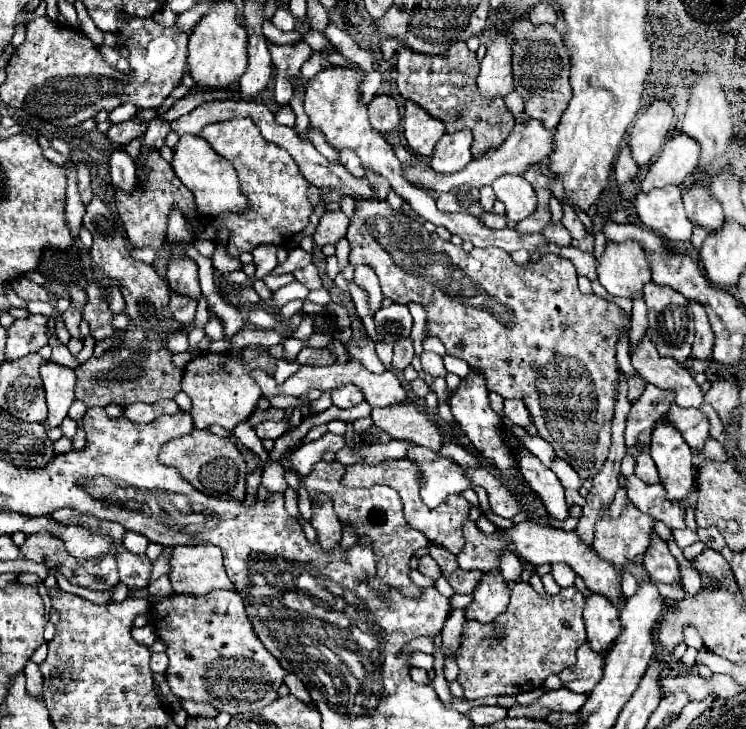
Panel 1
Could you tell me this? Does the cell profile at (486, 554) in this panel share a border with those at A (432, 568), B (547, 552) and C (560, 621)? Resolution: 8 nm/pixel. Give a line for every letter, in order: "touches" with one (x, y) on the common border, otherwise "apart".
A: apart
B: touches (506, 541)
C: apart

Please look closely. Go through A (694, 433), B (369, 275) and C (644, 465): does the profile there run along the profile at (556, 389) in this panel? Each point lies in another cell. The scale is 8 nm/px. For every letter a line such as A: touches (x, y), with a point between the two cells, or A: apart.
A: apart
B: touches (376, 276)
C: apart

